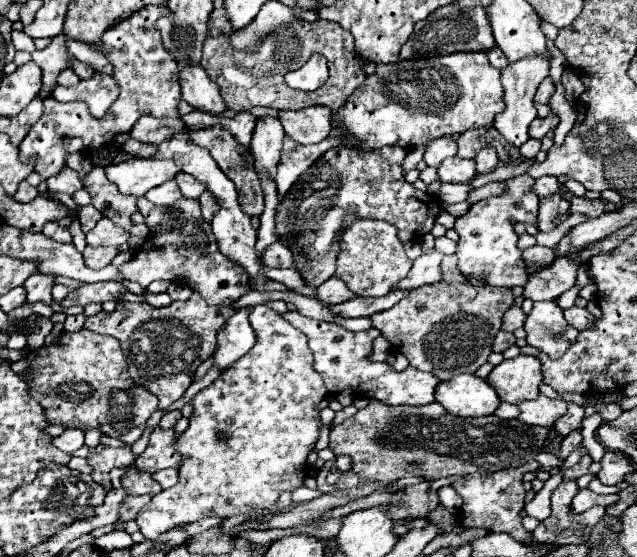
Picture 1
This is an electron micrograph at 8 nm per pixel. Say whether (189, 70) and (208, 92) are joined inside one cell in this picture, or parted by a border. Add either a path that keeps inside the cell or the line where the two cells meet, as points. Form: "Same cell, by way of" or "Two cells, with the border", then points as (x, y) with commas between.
Same cell, by way of (191, 79)

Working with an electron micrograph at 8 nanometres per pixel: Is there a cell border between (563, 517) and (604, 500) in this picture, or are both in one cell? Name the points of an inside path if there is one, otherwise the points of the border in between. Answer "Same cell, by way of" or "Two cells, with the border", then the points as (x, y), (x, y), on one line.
Two cells, with the border (579, 490), (578, 494), (572, 499), (571, 502), (571, 510), (575, 514), (584, 513), (585, 511), (588, 511), (594, 506), (602, 506), (606, 508)

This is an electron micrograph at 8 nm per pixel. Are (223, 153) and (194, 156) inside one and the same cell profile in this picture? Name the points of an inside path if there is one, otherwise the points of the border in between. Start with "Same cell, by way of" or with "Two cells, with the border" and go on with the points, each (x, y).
Two cells, with the border (187, 132), (192, 143), (208, 149), (214, 161), (220, 166), (220, 169), (234, 182), (238, 190), (240, 207), (251, 218)

